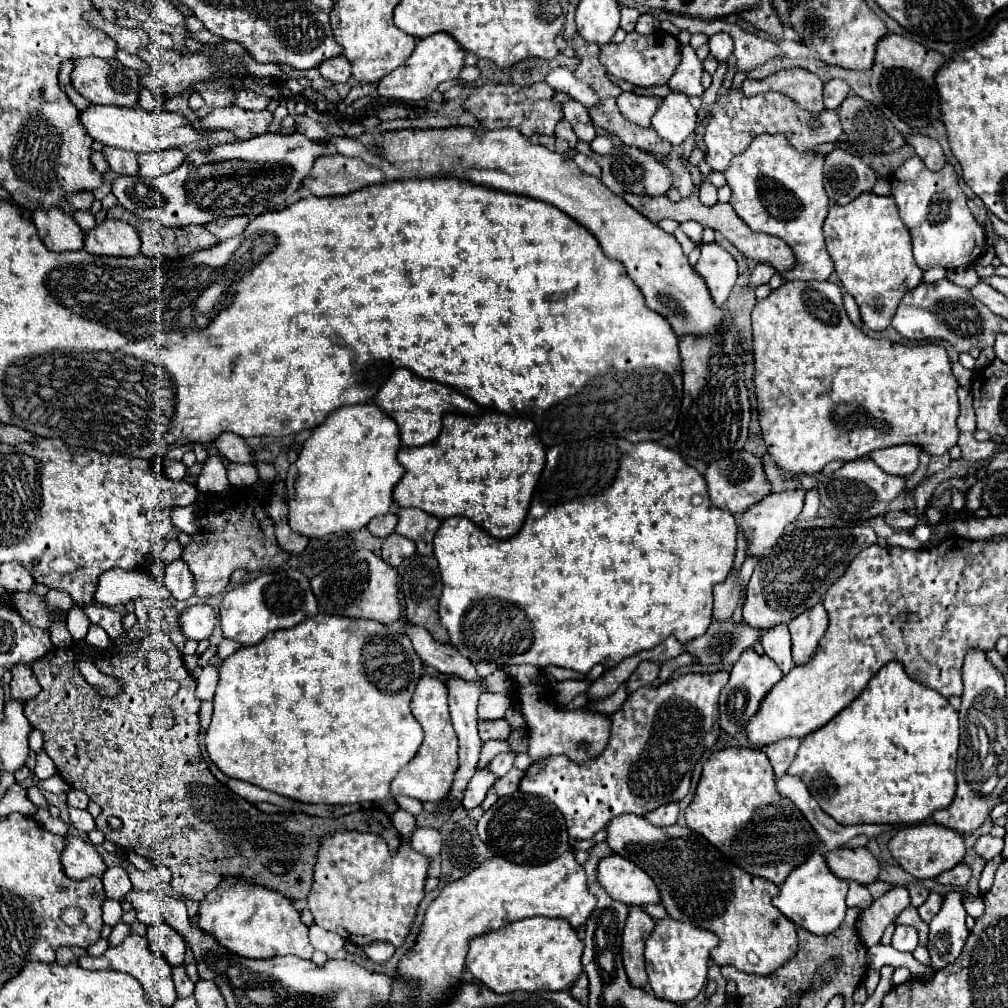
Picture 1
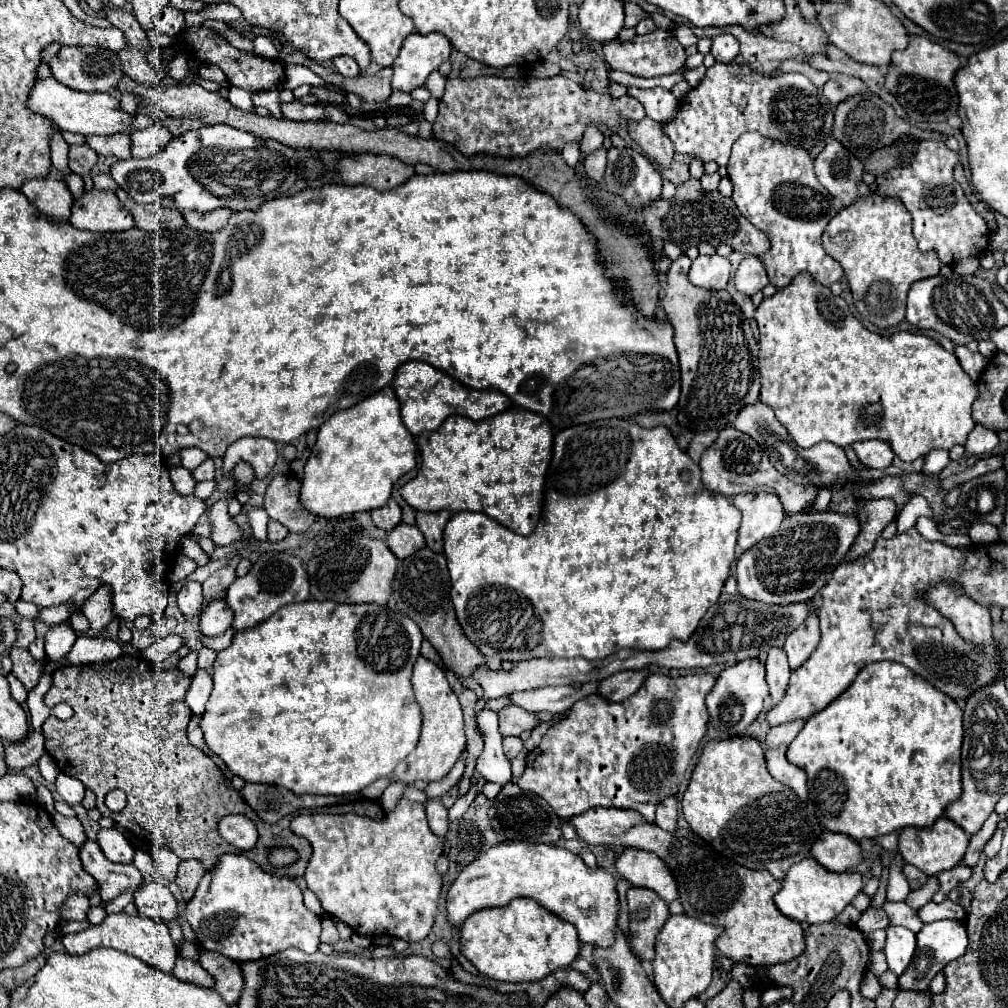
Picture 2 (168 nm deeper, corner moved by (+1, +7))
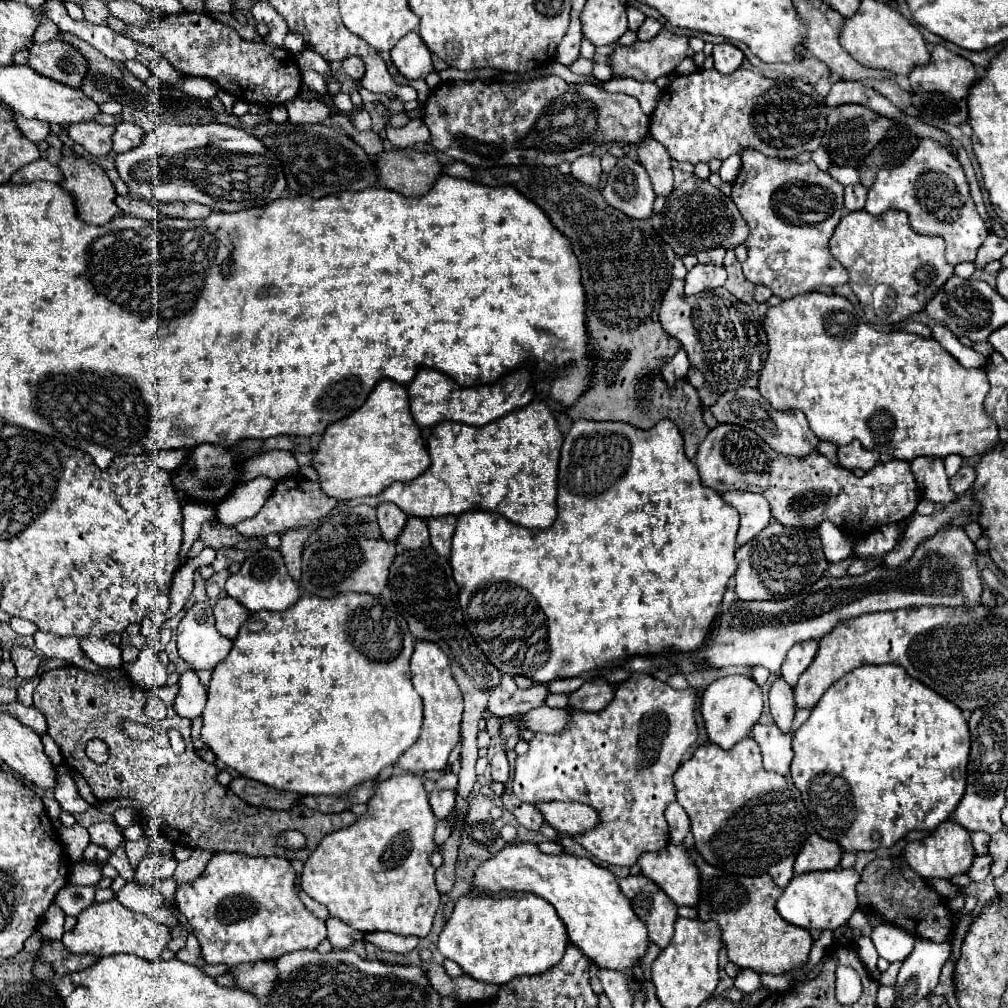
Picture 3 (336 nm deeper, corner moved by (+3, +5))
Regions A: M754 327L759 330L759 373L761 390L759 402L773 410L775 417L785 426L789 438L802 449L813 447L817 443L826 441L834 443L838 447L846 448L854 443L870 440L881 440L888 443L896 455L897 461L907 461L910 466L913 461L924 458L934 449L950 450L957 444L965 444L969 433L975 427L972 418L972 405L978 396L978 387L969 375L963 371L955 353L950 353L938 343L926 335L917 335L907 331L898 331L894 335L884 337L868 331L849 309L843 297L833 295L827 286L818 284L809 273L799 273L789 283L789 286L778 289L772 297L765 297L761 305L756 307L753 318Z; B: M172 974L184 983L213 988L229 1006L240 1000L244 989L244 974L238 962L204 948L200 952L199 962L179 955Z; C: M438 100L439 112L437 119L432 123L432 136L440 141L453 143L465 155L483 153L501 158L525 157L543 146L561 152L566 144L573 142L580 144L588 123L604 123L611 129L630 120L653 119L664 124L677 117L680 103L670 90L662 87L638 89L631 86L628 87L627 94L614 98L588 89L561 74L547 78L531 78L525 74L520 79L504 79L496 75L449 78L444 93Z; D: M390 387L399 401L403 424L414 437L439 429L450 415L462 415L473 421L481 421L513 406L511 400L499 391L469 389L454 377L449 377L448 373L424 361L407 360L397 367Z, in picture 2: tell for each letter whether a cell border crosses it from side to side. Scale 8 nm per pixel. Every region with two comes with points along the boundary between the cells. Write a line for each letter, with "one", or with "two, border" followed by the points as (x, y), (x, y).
A: one
B: two, border (197, 962), (211, 975), (213, 987)
C: two, border (627, 94), (634, 96), (640, 102), (647, 118)
D: one

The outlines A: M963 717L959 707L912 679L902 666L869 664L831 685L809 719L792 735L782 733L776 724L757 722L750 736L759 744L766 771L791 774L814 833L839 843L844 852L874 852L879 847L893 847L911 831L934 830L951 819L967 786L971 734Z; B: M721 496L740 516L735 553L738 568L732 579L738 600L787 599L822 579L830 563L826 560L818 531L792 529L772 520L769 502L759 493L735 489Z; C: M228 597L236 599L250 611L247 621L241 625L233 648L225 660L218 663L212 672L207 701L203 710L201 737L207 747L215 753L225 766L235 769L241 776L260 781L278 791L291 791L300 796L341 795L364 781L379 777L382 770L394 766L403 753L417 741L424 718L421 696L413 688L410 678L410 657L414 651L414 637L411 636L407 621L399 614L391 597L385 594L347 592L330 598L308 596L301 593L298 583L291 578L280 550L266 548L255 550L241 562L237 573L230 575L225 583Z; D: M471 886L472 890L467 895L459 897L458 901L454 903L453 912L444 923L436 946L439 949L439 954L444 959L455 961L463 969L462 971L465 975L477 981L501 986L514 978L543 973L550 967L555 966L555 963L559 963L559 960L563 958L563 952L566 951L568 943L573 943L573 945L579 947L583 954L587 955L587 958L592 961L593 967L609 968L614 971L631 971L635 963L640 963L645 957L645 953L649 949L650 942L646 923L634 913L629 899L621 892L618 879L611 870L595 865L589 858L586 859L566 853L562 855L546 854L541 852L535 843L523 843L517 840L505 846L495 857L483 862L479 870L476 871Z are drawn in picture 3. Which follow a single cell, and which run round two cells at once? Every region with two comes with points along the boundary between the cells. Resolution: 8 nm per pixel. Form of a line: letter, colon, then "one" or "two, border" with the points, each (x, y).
A: two, border (792, 735), (791, 746), (793, 756), (789, 766), (790, 772)
B: two, border (771, 519), (753, 538), (738, 546)
C: two, border (302, 594), (287, 609), (277, 611), (260, 609), (250, 612)
D: two, border (472, 890), (482, 893), (499, 890), (528, 891), (537, 894), (554, 908), (570, 942)

